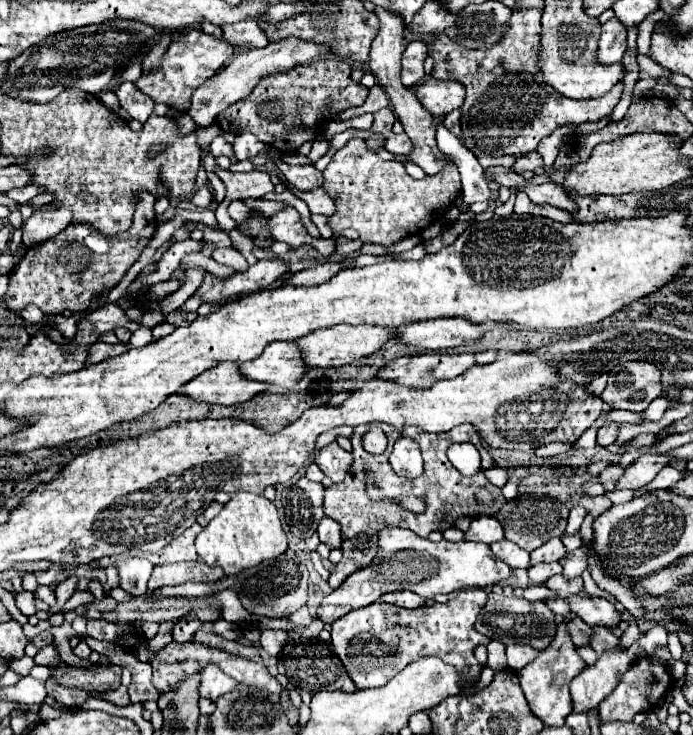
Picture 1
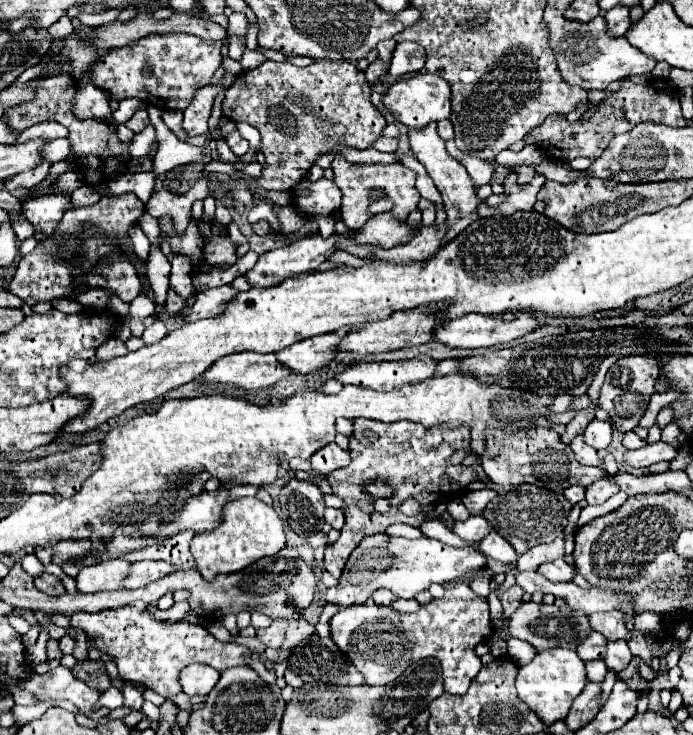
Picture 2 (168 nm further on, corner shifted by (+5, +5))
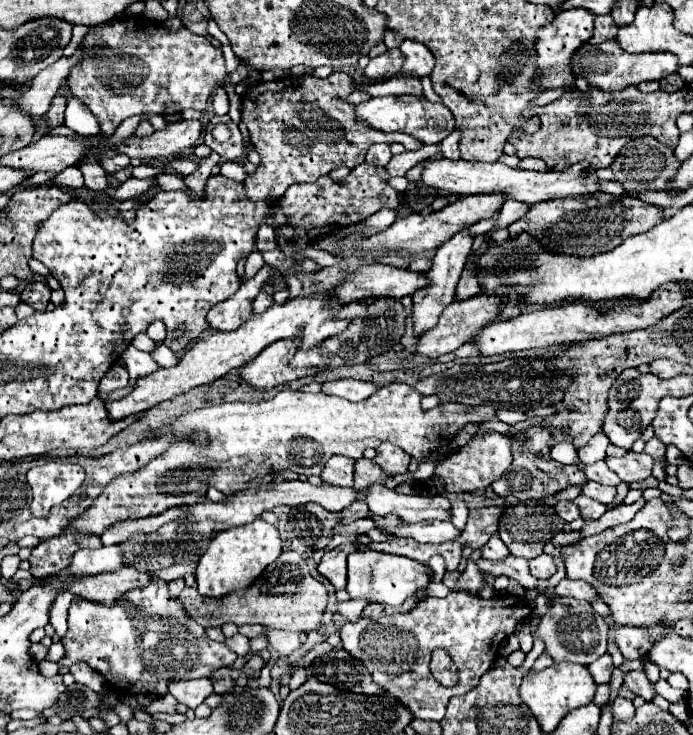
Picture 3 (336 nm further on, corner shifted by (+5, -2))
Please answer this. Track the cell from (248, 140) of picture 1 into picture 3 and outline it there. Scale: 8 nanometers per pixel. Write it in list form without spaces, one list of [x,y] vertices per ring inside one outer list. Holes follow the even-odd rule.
[[[225,115],[225,117],[213,117],[213,119],[215,119],[215,123],[225,123],[225,125],[229,127],[229,131],[231,131],[231,137],[229,137],[227,141],[219,143],[219,141],[213,139],[211,129],[207,127],[207,129],[205,129],[205,137],[203,137],[205,145],[207,145],[211,151],[219,153],[219,155],[223,157],[223,161],[241,161],[241,159],[245,157],[245,145],[243,145],[243,137],[241,137],[239,127],[229,119],[229,115]]]

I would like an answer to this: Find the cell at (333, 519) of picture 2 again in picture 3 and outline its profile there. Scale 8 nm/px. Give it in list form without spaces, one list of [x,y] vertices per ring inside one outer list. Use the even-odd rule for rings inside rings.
[[[367,487],[360,491],[359,498],[353,505],[349,505],[345,511],[341,511],[341,521],[353,523],[353,521],[357,521],[357,519],[361,519],[361,517],[365,517],[369,513],[368,506],[363,500],[366,489]]]

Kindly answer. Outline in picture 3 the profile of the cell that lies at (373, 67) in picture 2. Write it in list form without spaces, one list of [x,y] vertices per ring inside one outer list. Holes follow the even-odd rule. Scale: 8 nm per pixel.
[[[387,49],[383,55],[377,55],[375,59],[369,61],[369,65],[365,67],[365,75],[369,79],[393,77],[401,71],[401,63],[403,63],[401,51],[399,49]]]

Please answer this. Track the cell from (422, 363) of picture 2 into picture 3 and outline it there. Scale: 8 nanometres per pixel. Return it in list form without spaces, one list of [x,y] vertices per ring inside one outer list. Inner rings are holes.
[[[341,379],[341,381],[331,381],[331,383],[323,383],[321,387],[323,393],[327,395],[335,395],[335,397],[343,397],[349,401],[363,401],[369,395],[375,393],[375,385],[373,383],[363,383],[363,381],[353,381],[353,379]]]

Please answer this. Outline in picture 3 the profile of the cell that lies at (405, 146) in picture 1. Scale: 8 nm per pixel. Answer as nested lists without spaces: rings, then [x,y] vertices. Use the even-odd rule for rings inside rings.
[[[377,143],[377,145],[369,147],[369,151],[367,151],[367,163],[371,163],[371,165],[385,167],[389,163],[389,159],[391,159],[391,149],[385,143]]]

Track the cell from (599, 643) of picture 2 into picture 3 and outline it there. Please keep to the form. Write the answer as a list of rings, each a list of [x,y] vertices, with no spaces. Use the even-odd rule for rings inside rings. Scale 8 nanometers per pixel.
[[[605,653],[603,657],[599,657],[597,661],[593,661],[589,667],[587,667],[595,679],[595,683],[609,683],[611,681],[611,673],[613,673],[613,661],[611,661],[611,655]]]

